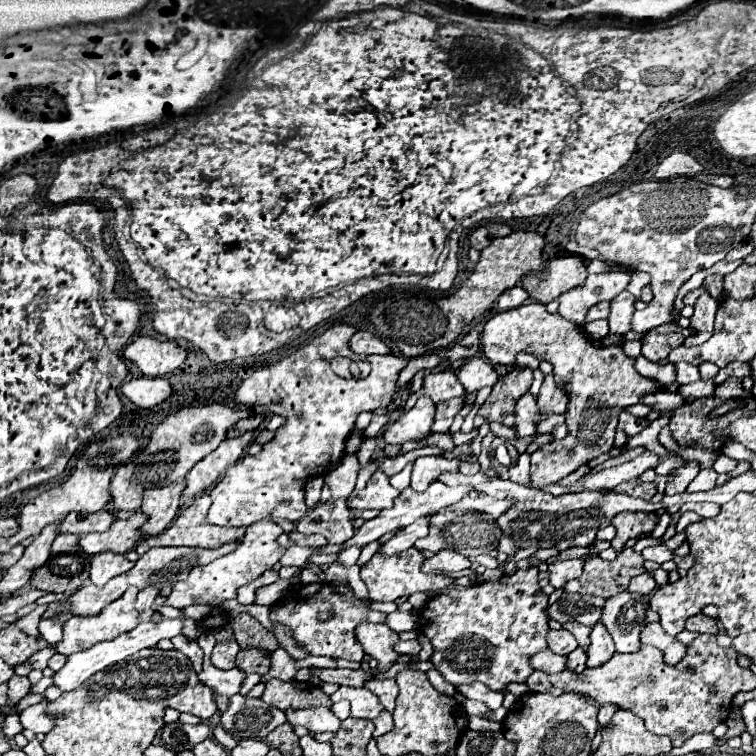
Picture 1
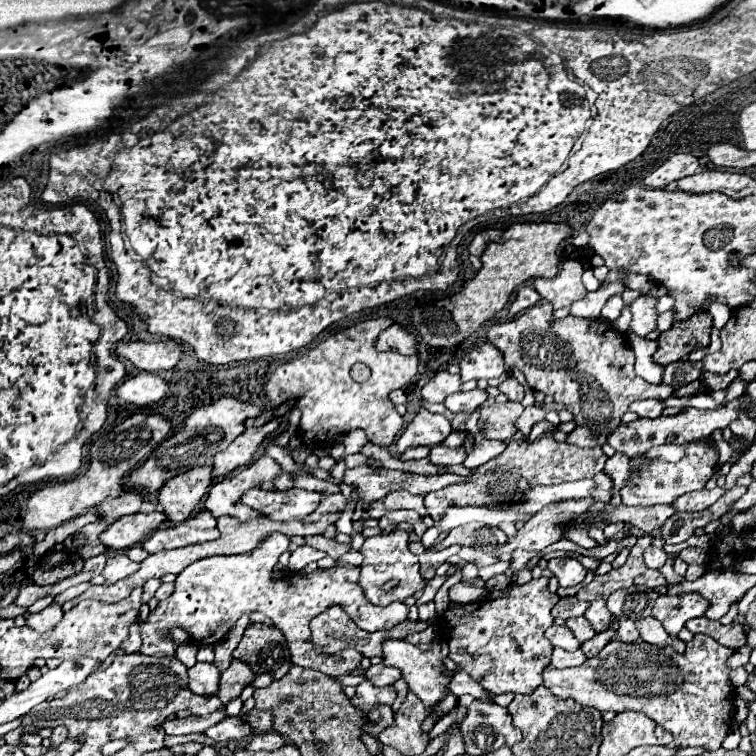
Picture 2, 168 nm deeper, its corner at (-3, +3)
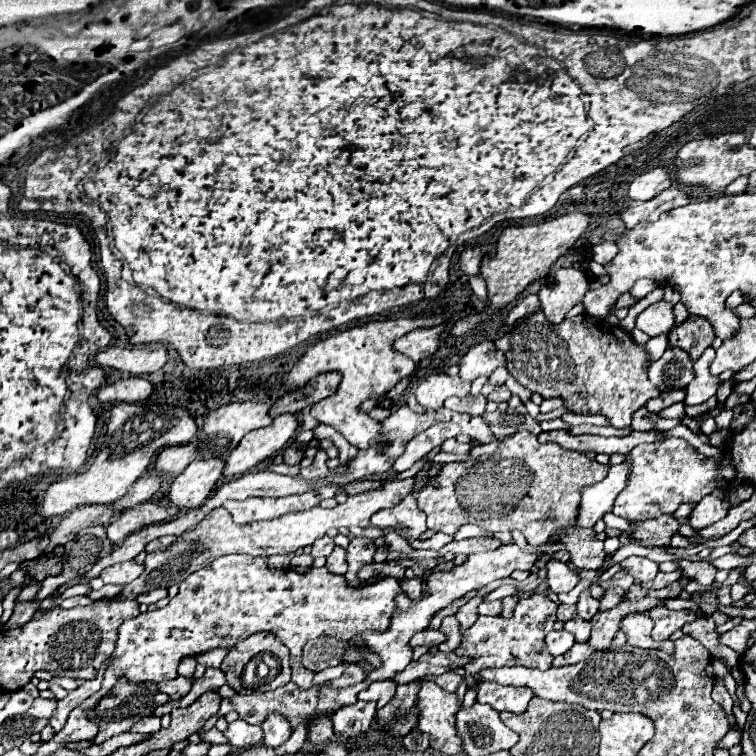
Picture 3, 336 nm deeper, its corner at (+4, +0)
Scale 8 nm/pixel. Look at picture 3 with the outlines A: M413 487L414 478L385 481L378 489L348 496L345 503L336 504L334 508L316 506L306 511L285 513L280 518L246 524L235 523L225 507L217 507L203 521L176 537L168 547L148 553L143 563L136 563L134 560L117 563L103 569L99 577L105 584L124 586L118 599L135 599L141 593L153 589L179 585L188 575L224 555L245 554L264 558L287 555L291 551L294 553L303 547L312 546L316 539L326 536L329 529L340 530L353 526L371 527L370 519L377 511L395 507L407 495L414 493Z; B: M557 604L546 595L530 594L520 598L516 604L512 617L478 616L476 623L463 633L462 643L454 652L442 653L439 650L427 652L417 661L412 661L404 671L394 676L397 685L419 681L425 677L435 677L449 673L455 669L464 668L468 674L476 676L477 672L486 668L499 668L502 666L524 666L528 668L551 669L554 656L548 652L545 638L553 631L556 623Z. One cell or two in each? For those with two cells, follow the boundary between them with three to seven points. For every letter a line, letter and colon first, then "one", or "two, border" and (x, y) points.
A: two, border (143, 562), (143, 570), (134, 580), (124, 586)
B: two, border (452, 652), (458, 655), (465, 655), (470, 659), (462, 667)

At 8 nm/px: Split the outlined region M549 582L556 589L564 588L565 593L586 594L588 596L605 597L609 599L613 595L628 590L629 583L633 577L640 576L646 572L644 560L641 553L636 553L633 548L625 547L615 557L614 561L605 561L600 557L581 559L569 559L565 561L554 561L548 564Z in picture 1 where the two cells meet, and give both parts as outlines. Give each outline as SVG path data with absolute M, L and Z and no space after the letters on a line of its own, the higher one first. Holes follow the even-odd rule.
M625 547L614 561L590 557L585 561L579 579L566 583L563 591L609 599L628 590L631 579L645 572L642 554L636 553L633 548Z
M569 559L565 561L554 561L548 564L549 582L556 589L564 588L566 583L573 579L579 579L583 572L585 561L581 559Z

